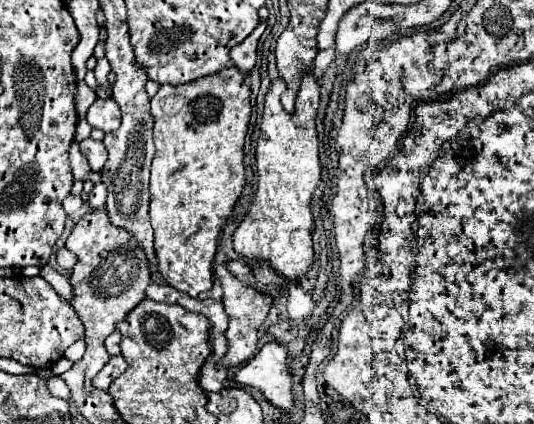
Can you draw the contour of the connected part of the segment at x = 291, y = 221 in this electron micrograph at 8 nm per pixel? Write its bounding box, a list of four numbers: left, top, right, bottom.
[233,72,321,278]

